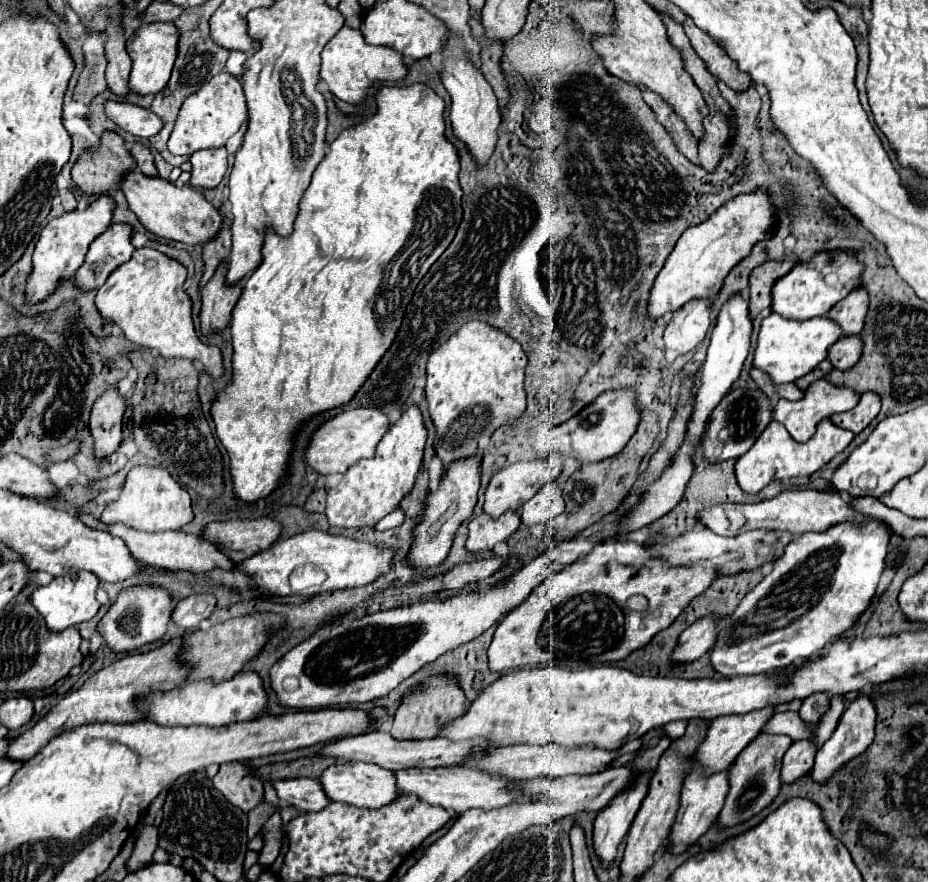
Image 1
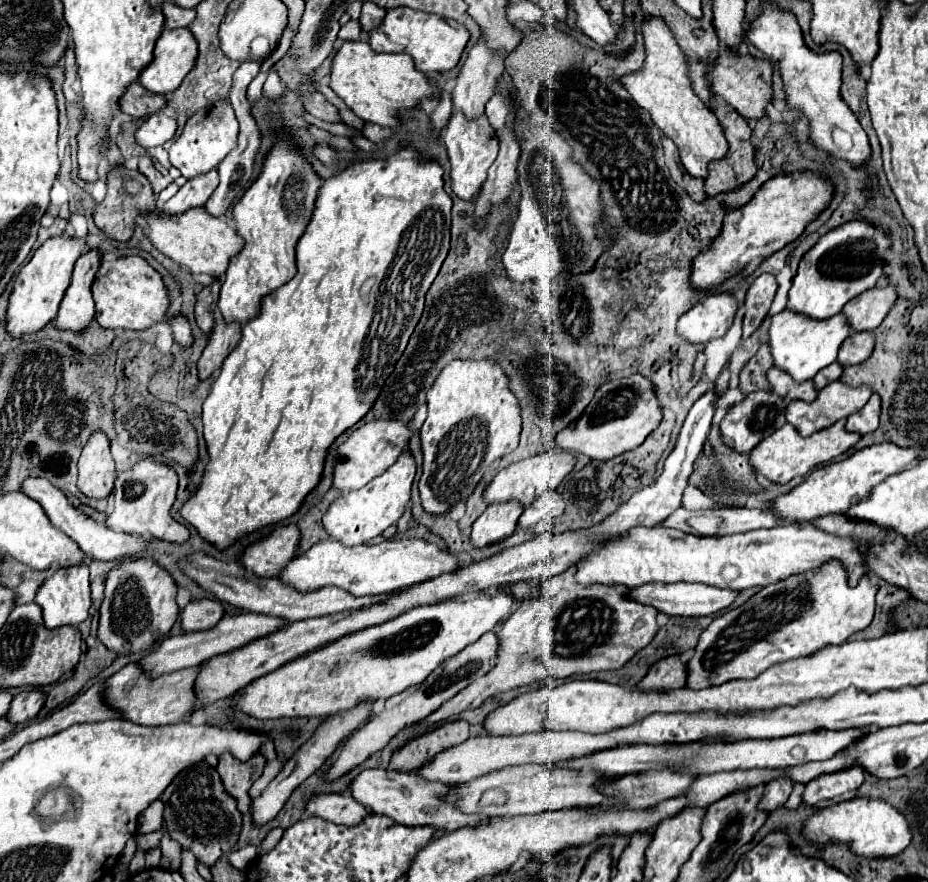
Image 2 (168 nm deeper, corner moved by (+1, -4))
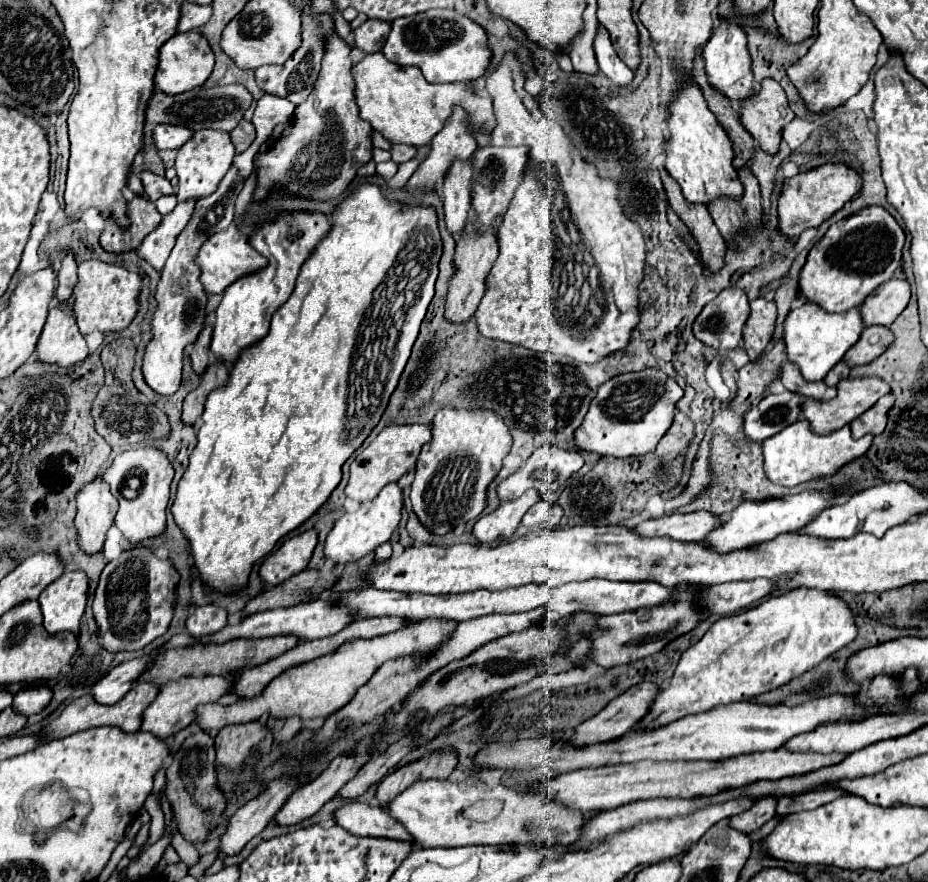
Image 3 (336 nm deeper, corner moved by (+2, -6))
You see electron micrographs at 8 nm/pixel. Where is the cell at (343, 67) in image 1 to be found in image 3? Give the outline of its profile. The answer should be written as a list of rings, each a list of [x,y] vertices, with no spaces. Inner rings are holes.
[[[366,53],[362,61],[352,67],[352,77],[356,83],[354,95],[360,109],[360,117],[378,129],[386,139],[394,143],[424,145],[444,127],[454,105],[462,105],[472,121],[472,127],[486,125],[494,129],[494,111],[490,97],[480,97],[468,91],[466,83],[428,83],[416,67],[400,67],[378,53]]]

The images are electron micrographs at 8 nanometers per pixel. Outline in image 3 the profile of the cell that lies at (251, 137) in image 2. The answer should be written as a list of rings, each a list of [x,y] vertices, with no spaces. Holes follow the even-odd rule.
[[[232,165],[230,171],[220,181],[218,189],[212,195],[202,197],[196,203],[196,209],[192,213],[190,223],[178,235],[176,245],[170,251],[170,257],[162,269],[162,279],[158,283],[158,291],[156,291],[158,309],[154,313],[154,319],[152,319],[154,337],[146,347],[144,365],[142,365],[142,373],[144,373],[146,383],[160,395],[172,395],[178,389],[180,375],[182,375],[184,347],[194,343],[194,339],[198,337],[198,333],[204,327],[208,295],[202,289],[202,283],[198,279],[200,269],[194,263],[194,255],[210,235],[224,231],[228,225],[234,223],[234,203],[236,203],[236,197],[240,195],[240,191],[244,187],[244,179],[238,173],[240,173],[238,167]]]

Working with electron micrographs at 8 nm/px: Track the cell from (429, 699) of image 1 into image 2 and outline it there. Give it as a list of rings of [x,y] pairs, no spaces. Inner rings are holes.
[[[455,721],[455,723],[445,723],[413,741],[409,741],[405,747],[395,751],[389,763],[389,771],[403,771],[411,773],[413,769],[421,769],[439,751],[445,751],[447,747],[455,747],[471,737],[469,725],[465,721]]]

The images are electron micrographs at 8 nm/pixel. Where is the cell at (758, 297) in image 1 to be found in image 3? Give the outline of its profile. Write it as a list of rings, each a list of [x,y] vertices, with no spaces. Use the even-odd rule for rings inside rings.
[[[758,297],[750,303],[750,315],[744,325],[744,349],[750,357],[750,361],[758,359],[762,351],[766,349],[776,321],[776,303],[768,301],[764,297]]]

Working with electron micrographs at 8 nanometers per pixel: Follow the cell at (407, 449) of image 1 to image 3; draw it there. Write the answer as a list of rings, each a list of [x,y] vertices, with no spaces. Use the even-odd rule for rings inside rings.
[[[388,483],[372,501],[364,501],[358,511],[354,513],[344,513],[342,517],[336,519],[332,531],[326,537],[326,547],[324,553],[332,563],[350,563],[358,561],[366,553],[374,551],[378,545],[382,545],[386,539],[392,537],[394,529],[400,523],[402,517],[402,507],[404,507],[404,495],[398,483]]]

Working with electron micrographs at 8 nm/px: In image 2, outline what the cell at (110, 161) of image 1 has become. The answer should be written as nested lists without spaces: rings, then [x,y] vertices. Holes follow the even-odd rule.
[[[117,167],[113,173],[107,175],[107,197],[103,203],[95,207],[95,225],[115,241],[129,241],[135,231],[137,217],[155,211],[155,197],[149,185],[149,179],[139,171],[129,171],[127,167]]]

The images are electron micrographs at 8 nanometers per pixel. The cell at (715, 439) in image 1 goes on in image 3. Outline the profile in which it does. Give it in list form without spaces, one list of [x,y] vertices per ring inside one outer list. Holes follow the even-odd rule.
[[[790,391],[770,393],[762,397],[762,401],[752,405],[744,415],[744,435],[754,443],[762,443],[764,439],[780,433],[802,417],[802,401],[804,399]]]

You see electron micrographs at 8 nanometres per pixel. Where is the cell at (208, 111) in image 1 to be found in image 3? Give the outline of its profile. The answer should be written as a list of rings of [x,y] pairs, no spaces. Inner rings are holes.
[[[200,129],[194,131],[192,139],[186,141],[176,155],[176,171],[178,171],[178,201],[186,201],[186,199],[200,199],[204,195],[210,195],[220,179],[226,175],[228,167],[232,165],[236,157],[236,149],[234,143],[230,139],[228,131],[220,131],[220,129]]]

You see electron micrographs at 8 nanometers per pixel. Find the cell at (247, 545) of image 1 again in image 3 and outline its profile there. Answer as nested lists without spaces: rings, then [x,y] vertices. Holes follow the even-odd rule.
[[[308,529],[300,535],[286,539],[276,551],[264,557],[260,565],[262,581],[268,585],[278,585],[300,573],[308,565],[316,543],[318,543],[318,533],[314,529]]]

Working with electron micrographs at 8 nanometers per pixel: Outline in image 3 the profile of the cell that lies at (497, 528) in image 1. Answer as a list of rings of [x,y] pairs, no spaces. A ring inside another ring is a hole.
[[[524,493],[514,501],[500,503],[500,507],[484,517],[480,517],[472,529],[474,537],[480,543],[492,543],[498,539],[510,539],[516,527],[520,525],[524,513],[538,503],[538,493]]]

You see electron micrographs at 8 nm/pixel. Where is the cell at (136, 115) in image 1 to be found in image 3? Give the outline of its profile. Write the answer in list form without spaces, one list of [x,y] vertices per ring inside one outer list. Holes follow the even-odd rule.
[[[156,125],[152,137],[156,149],[180,149],[192,137],[192,129],[182,125]]]

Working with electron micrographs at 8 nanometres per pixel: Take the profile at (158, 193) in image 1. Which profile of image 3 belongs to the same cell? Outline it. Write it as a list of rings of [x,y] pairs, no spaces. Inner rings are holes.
[[[230,225],[228,229],[214,233],[212,237],[208,237],[208,241],[200,247],[198,255],[196,255],[196,263],[202,269],[200,273],[200,281],[206,289],[206,293],[222,293],[230,283],[234,283],[238,277],[254,273],[256,269],[266,265],[266,259],[256,253],[248,243],[246,243],[248,235],[244,231],[240,231],[236,225]]]

